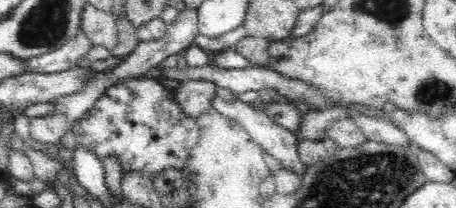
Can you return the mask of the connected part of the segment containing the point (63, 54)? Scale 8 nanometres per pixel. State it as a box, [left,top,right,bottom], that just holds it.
[26,31,93,74]

